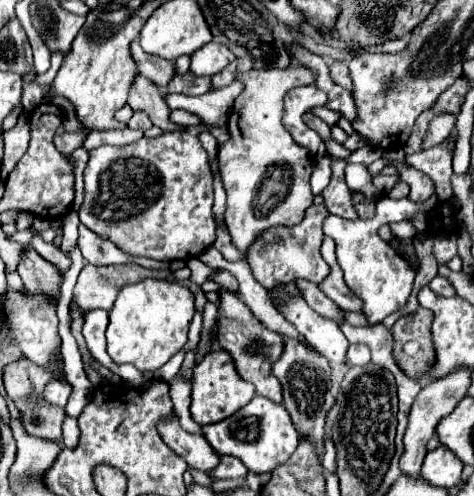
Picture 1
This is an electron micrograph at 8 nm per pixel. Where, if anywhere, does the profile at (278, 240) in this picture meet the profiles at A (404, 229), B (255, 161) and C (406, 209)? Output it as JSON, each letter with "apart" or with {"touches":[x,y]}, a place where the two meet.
{"A":"apart","B":{"touches":[280,226]},"C":{"touches":[322,224]}}

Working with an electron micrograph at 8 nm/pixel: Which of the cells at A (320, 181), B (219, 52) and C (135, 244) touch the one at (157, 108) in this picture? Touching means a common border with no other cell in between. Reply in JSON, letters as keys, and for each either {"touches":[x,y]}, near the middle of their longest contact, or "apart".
{"A":"apart","B":"apart","C":{"touches":[175,131]}}

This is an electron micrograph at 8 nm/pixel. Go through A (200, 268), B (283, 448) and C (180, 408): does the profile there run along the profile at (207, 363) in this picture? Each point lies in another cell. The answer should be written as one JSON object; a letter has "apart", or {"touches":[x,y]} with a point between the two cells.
{"A":"apart","B":{"touches":[229,415]},"C":{"touches":[190,406]}}

